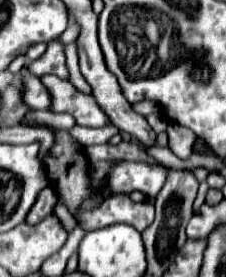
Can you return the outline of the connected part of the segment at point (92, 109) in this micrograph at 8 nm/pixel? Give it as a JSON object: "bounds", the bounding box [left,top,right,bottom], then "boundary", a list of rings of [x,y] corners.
{"bounds":[40,74,108,128],"boundary":[[[50,74],[40,80],[46,90],[50,92],[50,110],[52,112],[70,112],[78,126],[100,128],[108,124],[108,116],[96,104],[96,100],[88,94],[74,90],[68,80],[60,80],[58,76]]]}

